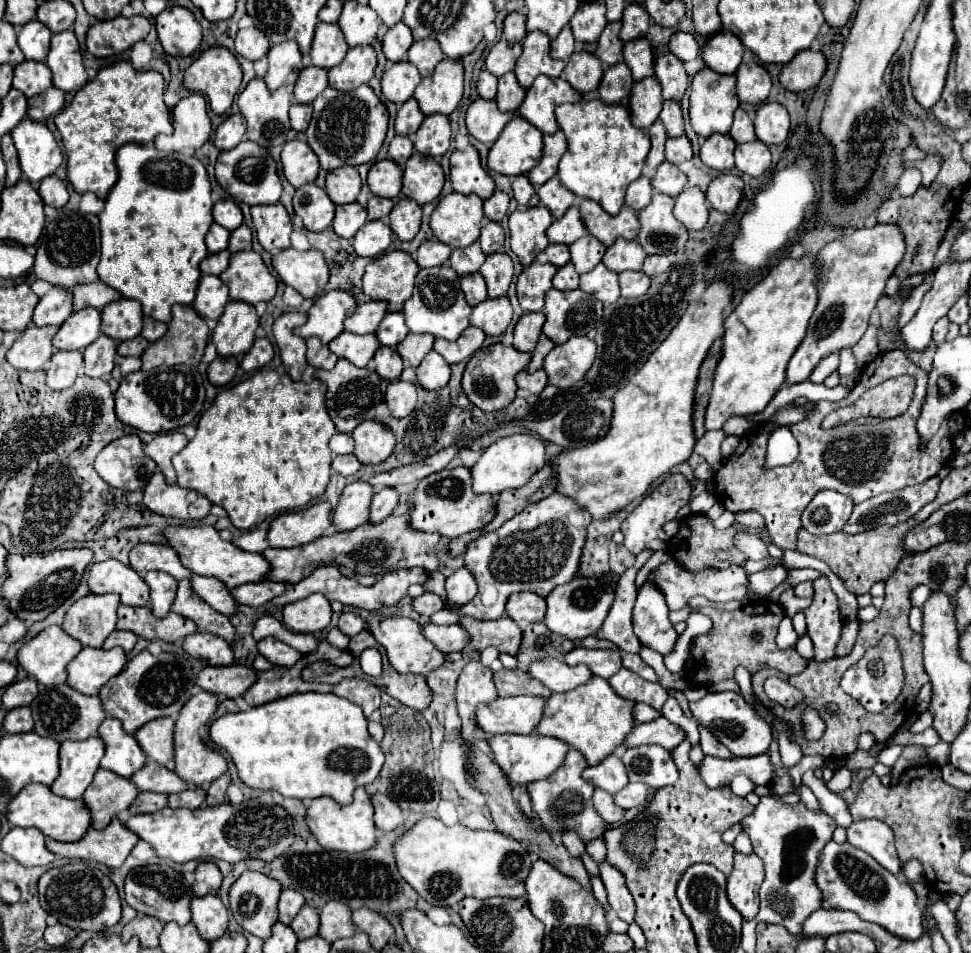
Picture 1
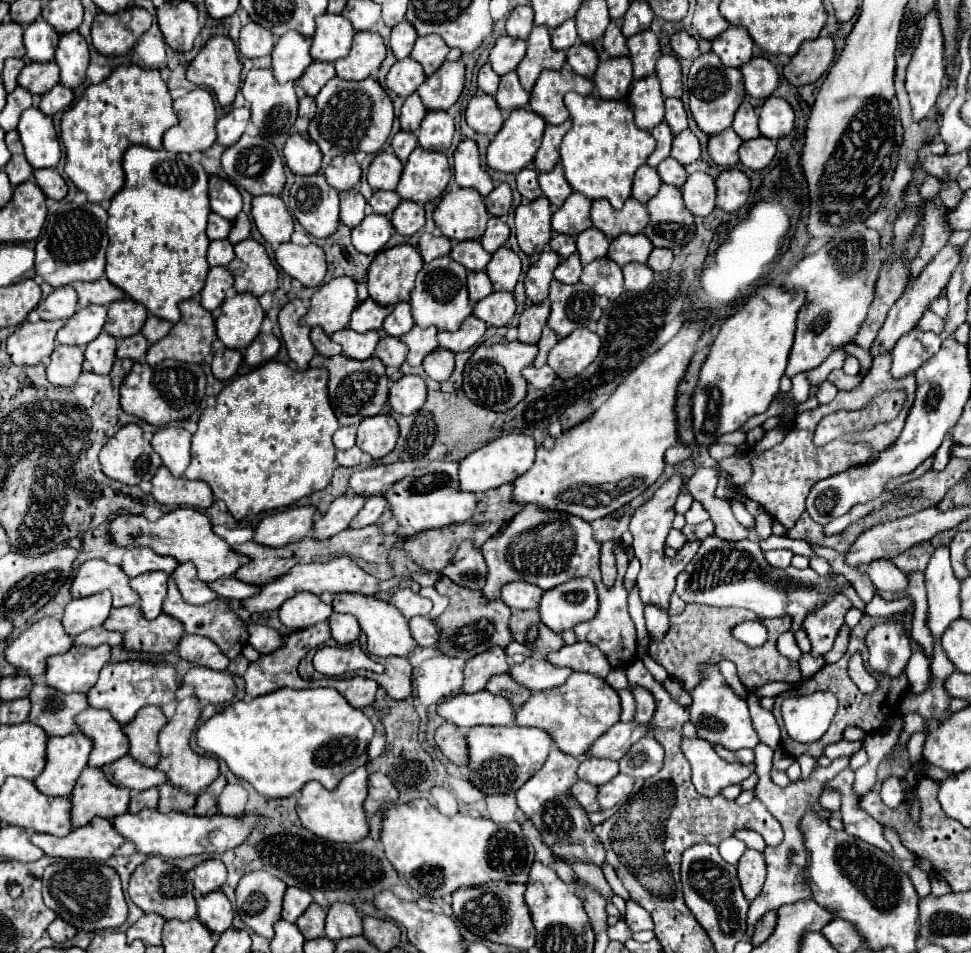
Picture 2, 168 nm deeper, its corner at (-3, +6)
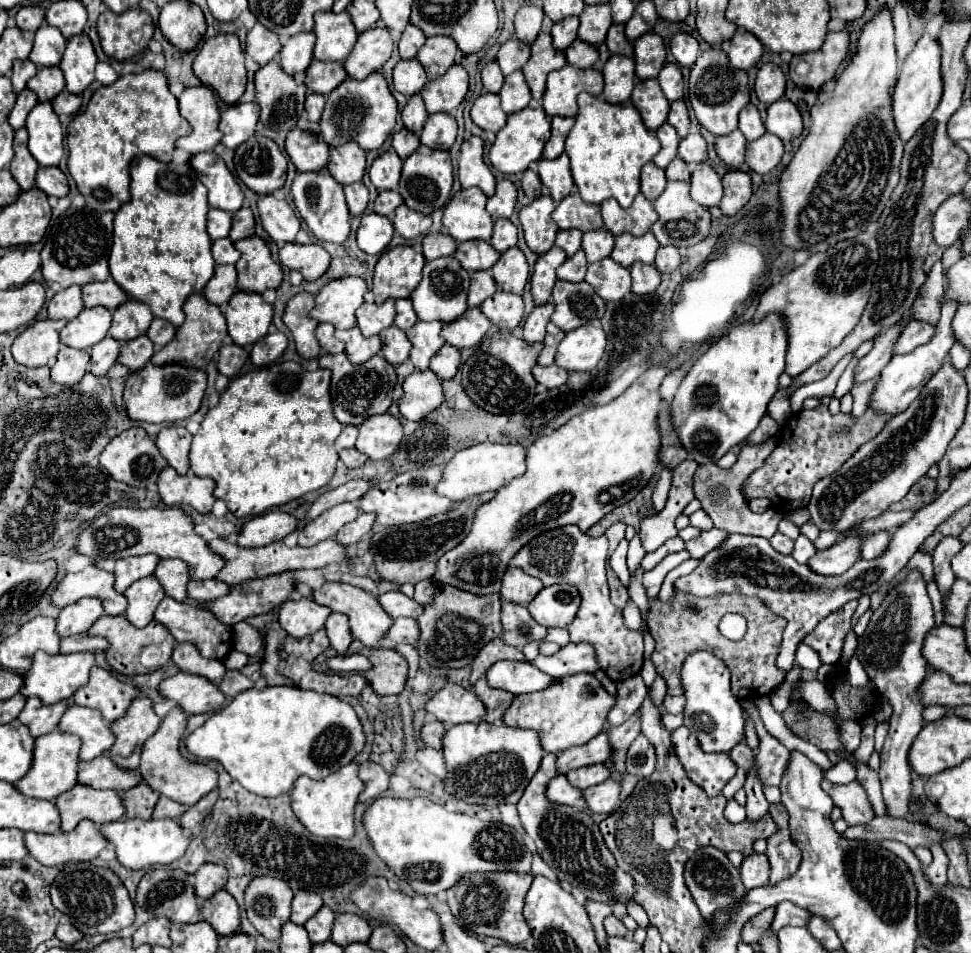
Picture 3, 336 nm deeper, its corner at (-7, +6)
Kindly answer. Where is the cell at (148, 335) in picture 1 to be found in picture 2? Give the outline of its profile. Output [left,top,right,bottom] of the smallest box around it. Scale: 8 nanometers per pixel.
[141,315,171,343]

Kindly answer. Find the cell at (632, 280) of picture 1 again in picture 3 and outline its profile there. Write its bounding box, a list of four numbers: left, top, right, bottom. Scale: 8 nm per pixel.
[631,263,661,295]

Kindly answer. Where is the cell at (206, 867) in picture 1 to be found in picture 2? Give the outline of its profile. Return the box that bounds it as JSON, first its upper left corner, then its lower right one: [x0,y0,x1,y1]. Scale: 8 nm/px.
[195,859,227,893]

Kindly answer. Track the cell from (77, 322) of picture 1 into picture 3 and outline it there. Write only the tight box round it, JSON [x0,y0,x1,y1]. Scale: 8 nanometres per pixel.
[61,307,111,349]

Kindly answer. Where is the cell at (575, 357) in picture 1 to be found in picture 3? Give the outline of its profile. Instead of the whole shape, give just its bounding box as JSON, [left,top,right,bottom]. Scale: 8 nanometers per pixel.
[555,325,605,371]

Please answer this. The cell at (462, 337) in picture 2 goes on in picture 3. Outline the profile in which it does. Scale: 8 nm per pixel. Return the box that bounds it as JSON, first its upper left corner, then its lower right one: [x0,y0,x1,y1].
[441,309,491,349]

